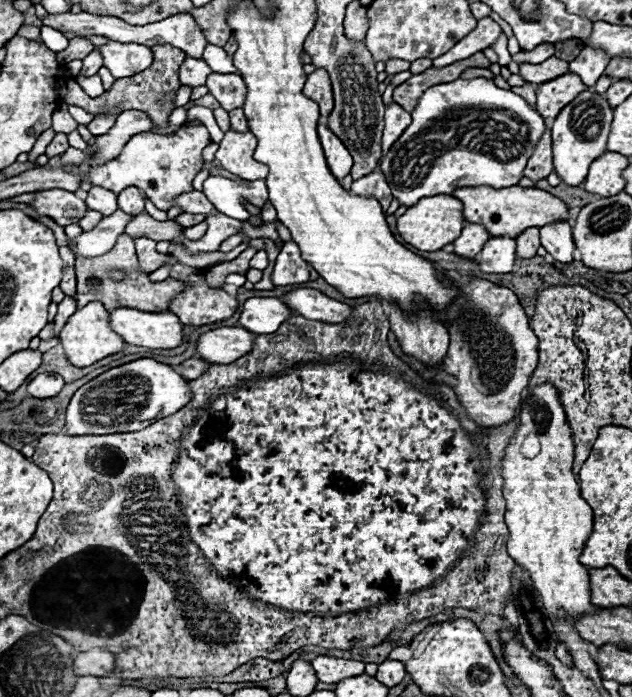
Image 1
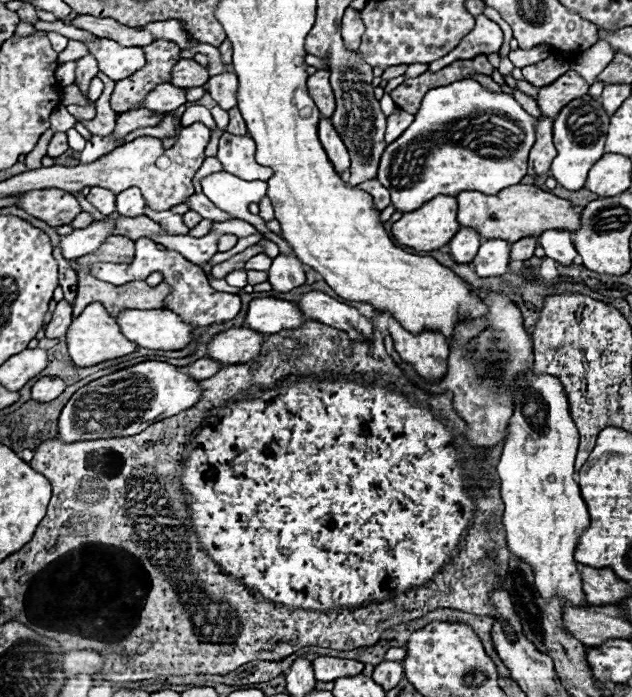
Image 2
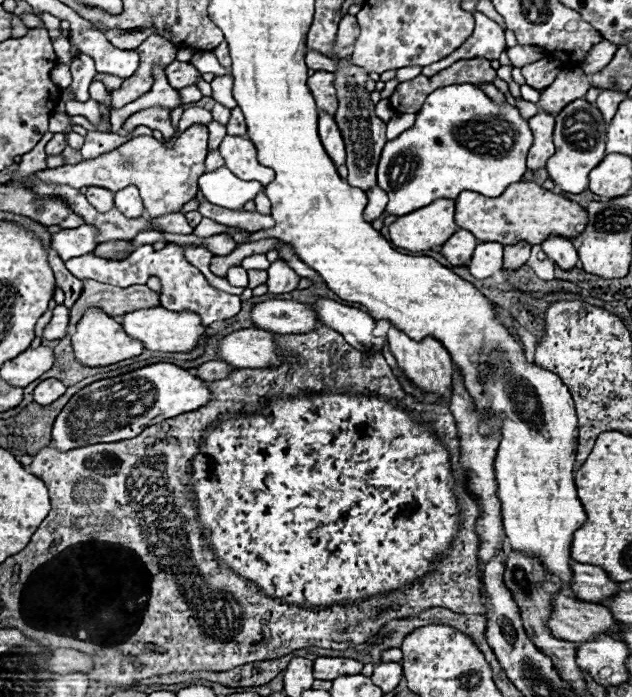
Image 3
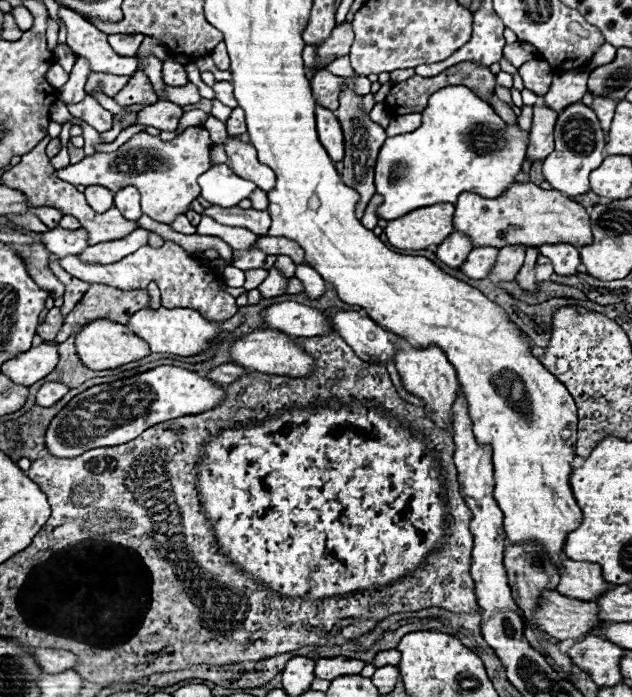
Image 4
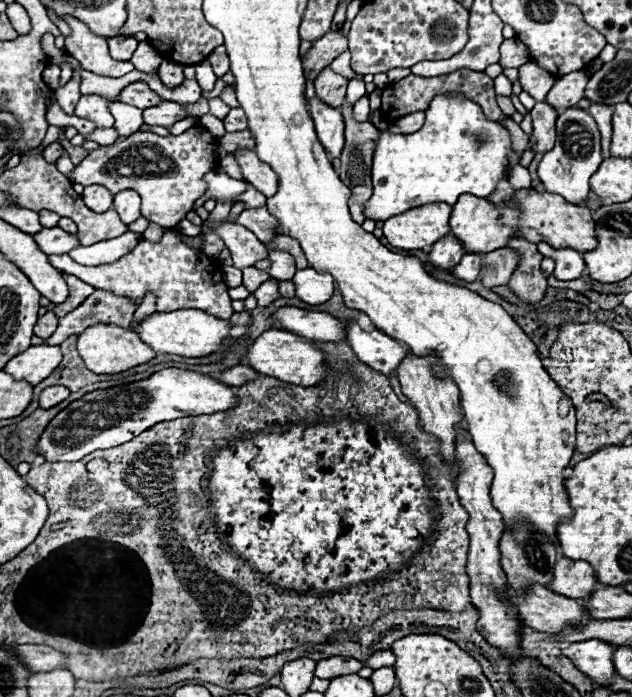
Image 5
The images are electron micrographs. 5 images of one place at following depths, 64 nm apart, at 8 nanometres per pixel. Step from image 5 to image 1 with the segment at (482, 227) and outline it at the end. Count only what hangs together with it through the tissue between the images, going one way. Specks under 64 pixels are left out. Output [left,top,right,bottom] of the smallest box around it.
[452,186,568,238]

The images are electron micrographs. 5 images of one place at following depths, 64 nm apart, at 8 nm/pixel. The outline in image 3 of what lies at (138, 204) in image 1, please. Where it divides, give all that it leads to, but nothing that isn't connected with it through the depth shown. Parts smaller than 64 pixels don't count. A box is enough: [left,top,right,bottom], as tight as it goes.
[114,186,144,218]

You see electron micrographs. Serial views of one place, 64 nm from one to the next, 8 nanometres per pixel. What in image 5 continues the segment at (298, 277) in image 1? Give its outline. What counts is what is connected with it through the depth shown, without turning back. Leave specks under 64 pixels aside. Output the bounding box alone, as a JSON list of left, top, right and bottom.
[256,278,278,308]

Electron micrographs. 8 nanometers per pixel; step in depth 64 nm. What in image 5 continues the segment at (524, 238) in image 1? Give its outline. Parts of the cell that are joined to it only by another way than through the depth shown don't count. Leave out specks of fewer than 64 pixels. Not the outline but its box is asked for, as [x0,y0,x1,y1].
[480,248,518,288]

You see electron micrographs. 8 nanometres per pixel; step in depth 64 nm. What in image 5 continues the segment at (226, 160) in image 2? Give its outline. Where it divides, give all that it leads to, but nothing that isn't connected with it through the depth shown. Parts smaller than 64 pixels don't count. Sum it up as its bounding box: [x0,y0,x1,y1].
[234,150,278,198]

